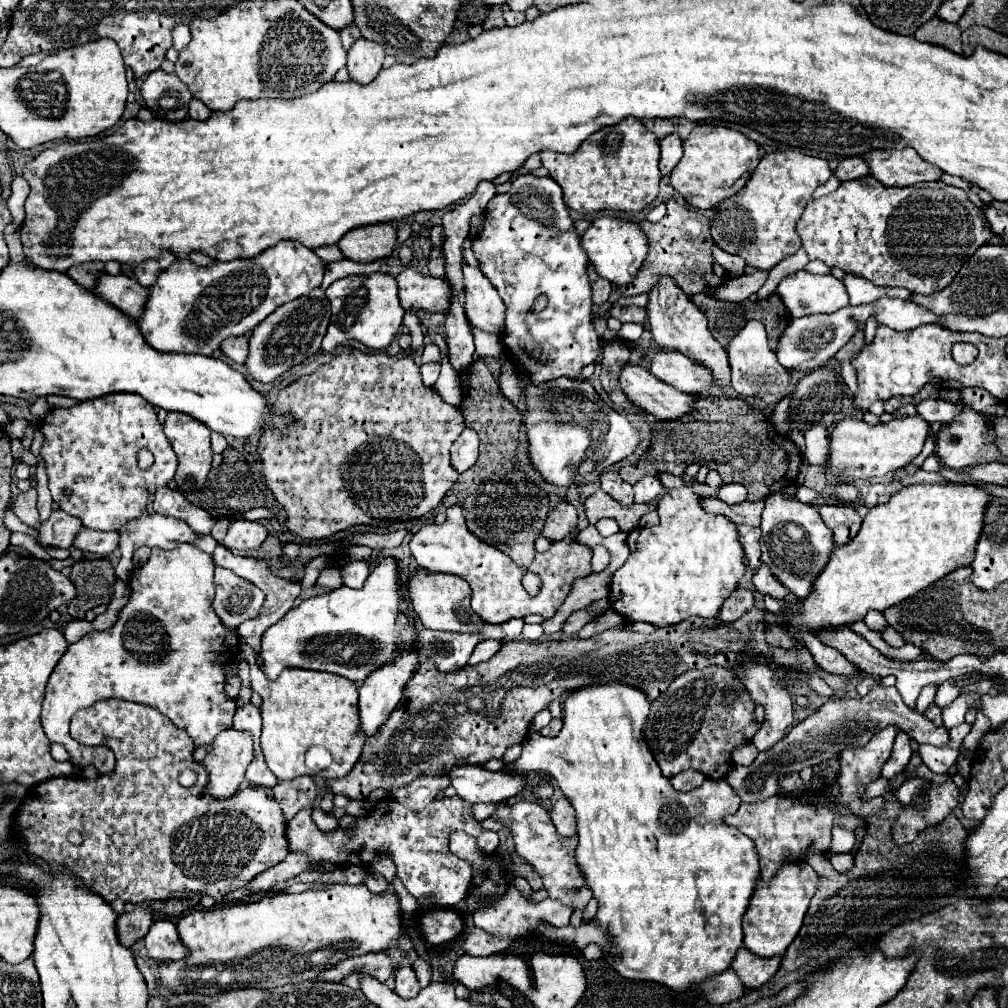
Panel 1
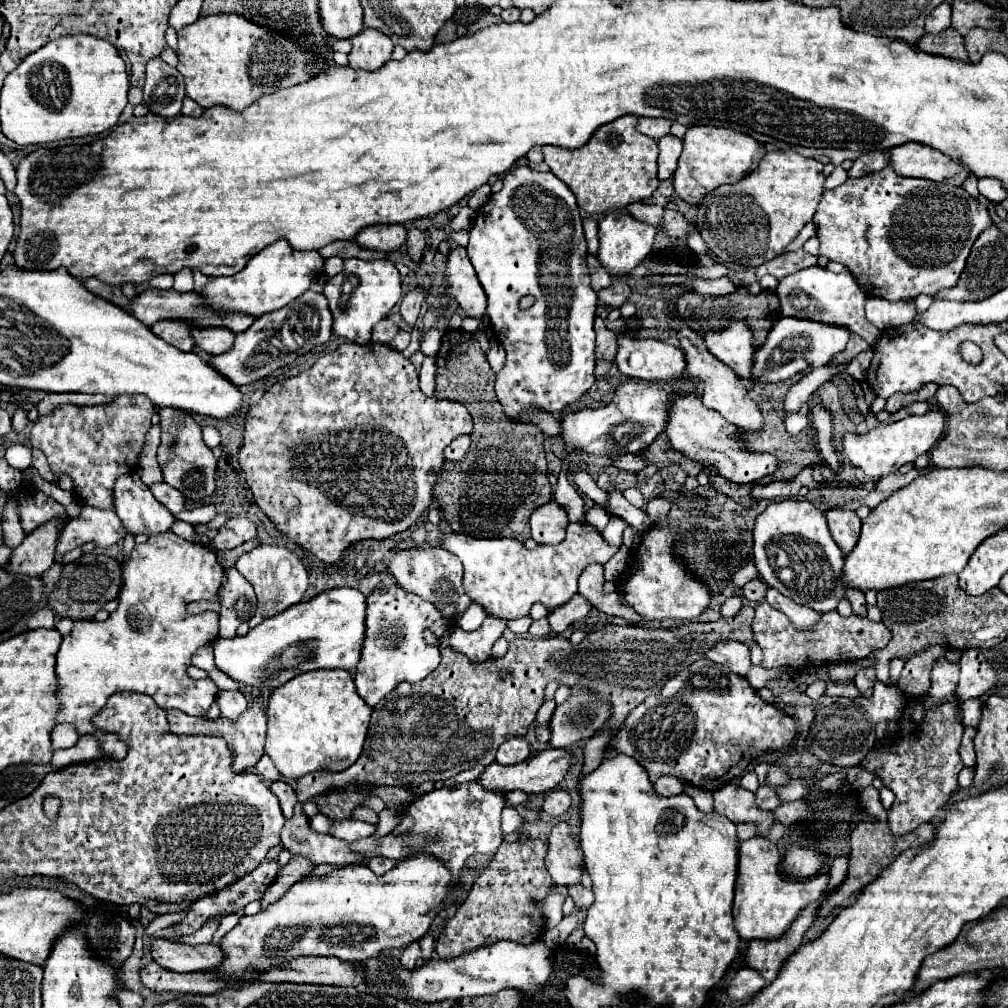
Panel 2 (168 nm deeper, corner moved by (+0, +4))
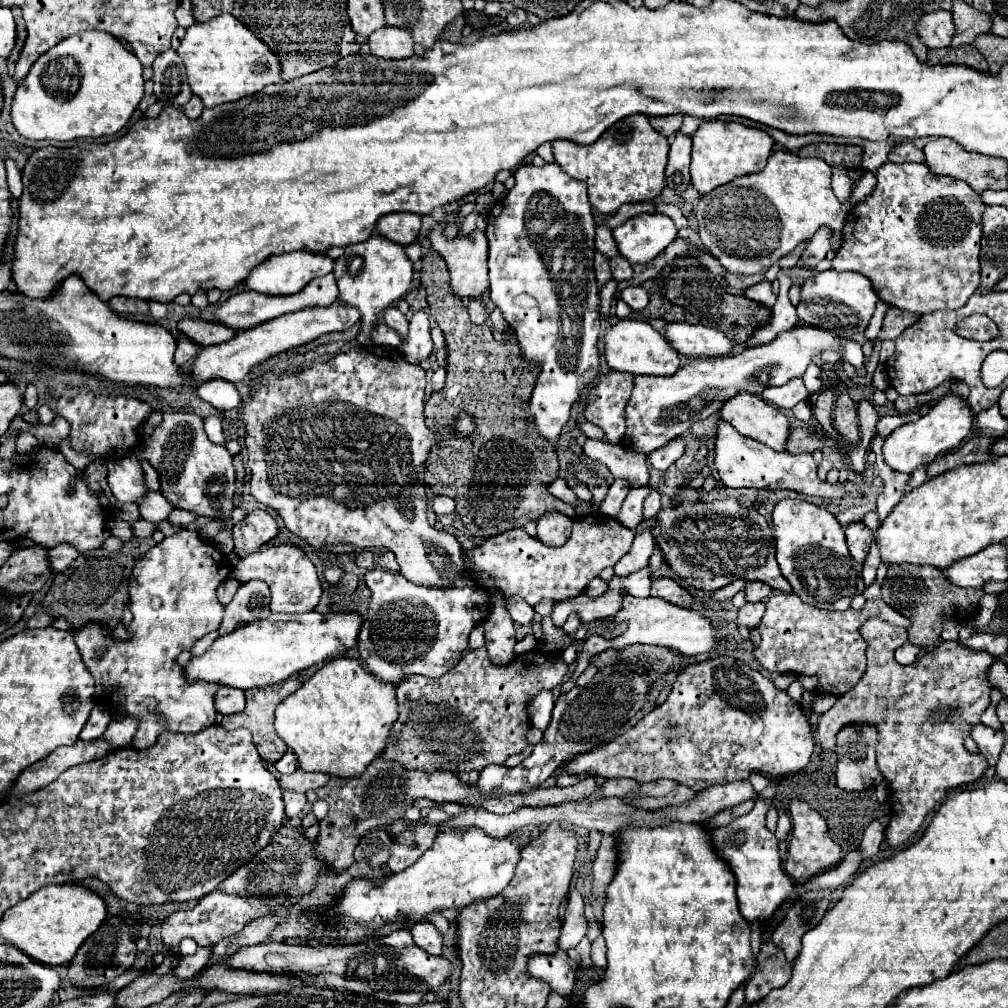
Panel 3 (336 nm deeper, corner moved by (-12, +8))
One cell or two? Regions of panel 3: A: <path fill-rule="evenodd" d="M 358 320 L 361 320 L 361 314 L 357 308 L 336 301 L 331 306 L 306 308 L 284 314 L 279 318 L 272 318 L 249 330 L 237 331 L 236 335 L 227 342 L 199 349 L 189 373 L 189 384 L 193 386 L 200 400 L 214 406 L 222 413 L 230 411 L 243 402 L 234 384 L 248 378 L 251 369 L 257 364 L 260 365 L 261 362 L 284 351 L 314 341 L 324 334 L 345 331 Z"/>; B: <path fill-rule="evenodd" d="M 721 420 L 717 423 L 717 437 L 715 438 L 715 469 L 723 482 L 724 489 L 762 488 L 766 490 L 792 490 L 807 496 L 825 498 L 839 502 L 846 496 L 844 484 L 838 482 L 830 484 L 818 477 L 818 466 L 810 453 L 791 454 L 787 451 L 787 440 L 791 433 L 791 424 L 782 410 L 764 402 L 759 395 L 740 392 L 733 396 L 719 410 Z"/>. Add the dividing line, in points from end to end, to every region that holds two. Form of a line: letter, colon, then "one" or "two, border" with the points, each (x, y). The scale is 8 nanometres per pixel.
A: two, border (233, 384), (227, 380), (213, 378), (193, 386)
B: two, border (722, 419), (725, 419), (738, 431), (757, 442), (764, 443), (777, 451), (786, 451)

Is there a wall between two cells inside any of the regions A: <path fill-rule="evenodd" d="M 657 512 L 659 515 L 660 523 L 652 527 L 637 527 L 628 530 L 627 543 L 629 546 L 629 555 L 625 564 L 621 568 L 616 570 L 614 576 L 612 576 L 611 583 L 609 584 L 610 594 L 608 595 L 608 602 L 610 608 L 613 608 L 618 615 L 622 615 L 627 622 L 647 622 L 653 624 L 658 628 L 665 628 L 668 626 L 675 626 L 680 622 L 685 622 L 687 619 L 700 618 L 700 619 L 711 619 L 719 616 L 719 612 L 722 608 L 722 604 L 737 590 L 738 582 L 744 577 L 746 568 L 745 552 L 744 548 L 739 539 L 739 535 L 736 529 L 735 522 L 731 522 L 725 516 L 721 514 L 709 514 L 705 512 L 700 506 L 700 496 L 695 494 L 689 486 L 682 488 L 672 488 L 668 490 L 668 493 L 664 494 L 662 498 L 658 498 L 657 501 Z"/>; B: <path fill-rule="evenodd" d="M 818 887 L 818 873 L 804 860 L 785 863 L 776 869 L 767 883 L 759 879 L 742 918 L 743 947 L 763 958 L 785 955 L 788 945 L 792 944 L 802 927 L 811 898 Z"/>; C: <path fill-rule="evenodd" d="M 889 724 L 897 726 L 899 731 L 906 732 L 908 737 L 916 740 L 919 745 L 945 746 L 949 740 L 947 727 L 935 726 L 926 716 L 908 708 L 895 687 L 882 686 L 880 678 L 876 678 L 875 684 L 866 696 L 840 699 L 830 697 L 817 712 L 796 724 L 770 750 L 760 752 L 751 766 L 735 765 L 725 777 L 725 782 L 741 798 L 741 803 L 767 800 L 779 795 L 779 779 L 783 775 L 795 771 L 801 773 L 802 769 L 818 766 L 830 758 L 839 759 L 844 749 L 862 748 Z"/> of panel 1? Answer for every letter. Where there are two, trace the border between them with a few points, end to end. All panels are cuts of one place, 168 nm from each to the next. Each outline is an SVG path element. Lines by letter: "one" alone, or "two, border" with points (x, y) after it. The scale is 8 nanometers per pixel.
A: one
B: one
C: one

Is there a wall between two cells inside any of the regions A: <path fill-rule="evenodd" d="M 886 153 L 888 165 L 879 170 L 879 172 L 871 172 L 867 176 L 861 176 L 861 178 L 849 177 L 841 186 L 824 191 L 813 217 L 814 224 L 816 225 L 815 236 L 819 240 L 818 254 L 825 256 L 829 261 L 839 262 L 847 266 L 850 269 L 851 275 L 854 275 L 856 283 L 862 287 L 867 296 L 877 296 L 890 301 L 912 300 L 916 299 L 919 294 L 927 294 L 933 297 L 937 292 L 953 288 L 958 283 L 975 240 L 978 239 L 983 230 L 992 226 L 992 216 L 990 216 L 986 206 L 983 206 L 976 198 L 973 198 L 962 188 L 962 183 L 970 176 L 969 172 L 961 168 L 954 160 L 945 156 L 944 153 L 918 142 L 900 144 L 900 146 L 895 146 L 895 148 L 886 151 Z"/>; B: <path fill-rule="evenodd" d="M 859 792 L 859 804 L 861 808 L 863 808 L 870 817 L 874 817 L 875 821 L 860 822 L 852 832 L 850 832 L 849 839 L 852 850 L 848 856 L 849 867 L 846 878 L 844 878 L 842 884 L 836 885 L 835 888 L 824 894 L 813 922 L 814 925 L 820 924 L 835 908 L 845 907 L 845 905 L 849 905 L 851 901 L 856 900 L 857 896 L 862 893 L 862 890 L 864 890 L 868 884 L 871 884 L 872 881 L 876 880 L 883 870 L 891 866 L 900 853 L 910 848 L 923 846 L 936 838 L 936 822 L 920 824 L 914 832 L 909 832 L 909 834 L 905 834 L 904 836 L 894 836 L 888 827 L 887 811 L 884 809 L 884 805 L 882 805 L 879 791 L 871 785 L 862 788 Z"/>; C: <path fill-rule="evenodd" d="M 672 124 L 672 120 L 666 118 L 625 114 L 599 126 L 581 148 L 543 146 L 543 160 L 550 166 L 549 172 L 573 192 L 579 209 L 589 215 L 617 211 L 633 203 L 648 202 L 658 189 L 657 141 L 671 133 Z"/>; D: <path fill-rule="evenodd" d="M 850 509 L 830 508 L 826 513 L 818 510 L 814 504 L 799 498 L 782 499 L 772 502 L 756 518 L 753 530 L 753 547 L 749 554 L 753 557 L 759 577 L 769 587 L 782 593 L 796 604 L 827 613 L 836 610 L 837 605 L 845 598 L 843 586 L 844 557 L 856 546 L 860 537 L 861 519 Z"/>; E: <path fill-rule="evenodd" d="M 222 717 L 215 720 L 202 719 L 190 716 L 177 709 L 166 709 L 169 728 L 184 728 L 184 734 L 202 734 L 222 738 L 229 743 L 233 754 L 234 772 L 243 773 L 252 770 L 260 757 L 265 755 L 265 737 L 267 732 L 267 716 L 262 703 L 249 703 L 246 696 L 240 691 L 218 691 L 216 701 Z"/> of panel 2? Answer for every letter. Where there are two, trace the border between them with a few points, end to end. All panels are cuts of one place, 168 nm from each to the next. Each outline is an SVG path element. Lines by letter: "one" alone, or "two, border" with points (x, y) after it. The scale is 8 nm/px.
A: two, border (888, 164), (895, 173), (901, 176), (919, 177), (961, 185)
B: one
C: two, border (639, 117), (636, 128), (656, 141)
D: two, border (825, 513), (825, 522), (829, 534), (845, 554)
E: two, border (249, 703), (236, 719), (222, 717)

